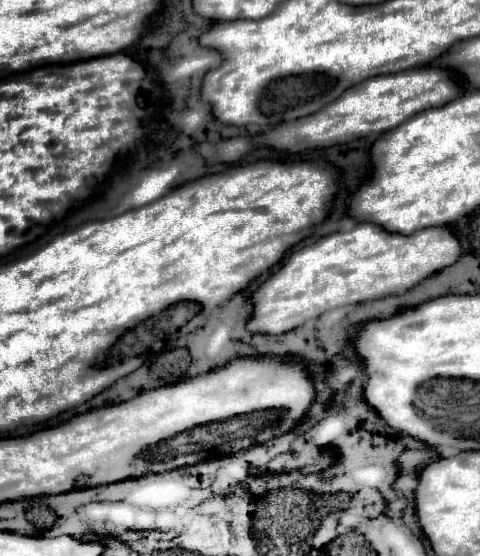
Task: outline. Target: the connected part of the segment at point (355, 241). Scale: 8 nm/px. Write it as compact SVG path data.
M362 222L350 232L330 234L312 246L292 252L282 270L270 276L262 284L262 288L250 298L254 304L254 318L248 322L248 330L266 332L266 334L284 334L310 320L318 320L318 316L322 316L324 312L336 310L340 306L374 302L386 296L404 294L414 286L418 286L422 280L452 266L460 256L462 256L460 238L448 226L432 226L424 228L422 232L404 236L404 234L388 234L388 230L372 226L372 222Z

